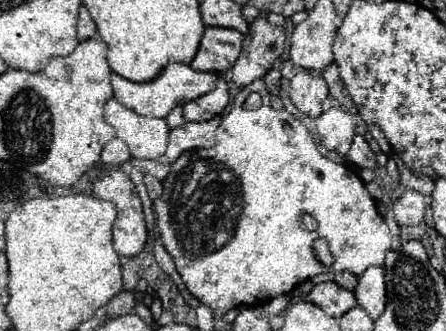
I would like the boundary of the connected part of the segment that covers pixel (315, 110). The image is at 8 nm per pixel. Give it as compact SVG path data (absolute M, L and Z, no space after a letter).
M302 71L292 77L290 85L290 99L296 109L306 117L318 117L322 113L322 103L328 97L326 81L314 71Z

